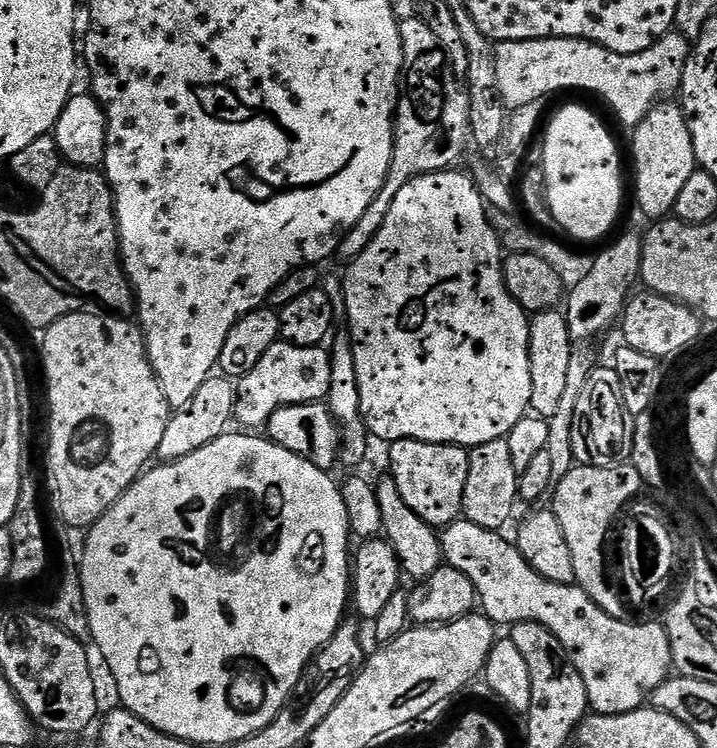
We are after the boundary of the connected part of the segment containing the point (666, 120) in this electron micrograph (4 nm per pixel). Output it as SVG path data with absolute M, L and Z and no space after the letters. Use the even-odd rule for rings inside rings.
M657 103L642 118L642 122L635 125L632 136L632 160L636 163L636 204L648 216L652 218L664 218L675 209L678 202L678 194L682 194L682 186L690 179L690 174L698 171L696 155L694 154L694 142L690 138L688 123L684 117L683 107L679 103Z

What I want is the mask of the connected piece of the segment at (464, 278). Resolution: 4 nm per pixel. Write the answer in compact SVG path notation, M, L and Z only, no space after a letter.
M457 170L426 173L406 182L390 202L390 210L374 238L347 265L348 273L342 276L344 297L346 298L347 331L350 333L354 366L357 367L358 390L360 391L360 412L365 426L373 437L385 442L394 440L421 440L431 444L459 444L473 449L482 442L494 442L507 437L514 426L526 415L530 408L530 354L528 353L529 313L506 290L504 266L502 263L501 239L490 228L486 218L484 197L476 181L470 175L463 176Z

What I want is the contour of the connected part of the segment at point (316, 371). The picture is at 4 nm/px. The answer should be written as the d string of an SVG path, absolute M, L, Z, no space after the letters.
M277 342L262 354L258 366L250 374L239 377L235 385L234 420L241 429L260 430L265 427L274 410L295 404L323 401L330 390L331 358L324 346L294 346Z

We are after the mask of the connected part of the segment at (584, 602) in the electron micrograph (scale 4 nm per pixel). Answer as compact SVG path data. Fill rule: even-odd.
M463 518L455 520L440 532L440 544L444 547L447 567L457 568L459 572L466 574L466 578L470 578L470 582L474 582L476 598L483 615L496 626L511 626L522 622L538 622L546 626L546 630L550 630L550 634L554 634L554 638L562 642L562 646L568 651L570 662L578 670L582 682L586 682L588 706L595 715L626 714L635 708L645 707L652 691L663 680L669 679L673 671L671 668L674 668L669 629L656 622L631 624L615 620L606 610L599 608L575 583L547 580L545 576L538 574L538 570L534 570L530 562L526 562L515 543L509 537L507 540L500 535L504 534L483 528Z

